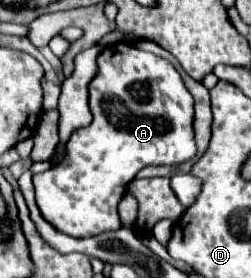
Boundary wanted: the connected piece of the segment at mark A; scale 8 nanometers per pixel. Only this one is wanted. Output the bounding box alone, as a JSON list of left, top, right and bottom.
[34,43,196,237]

